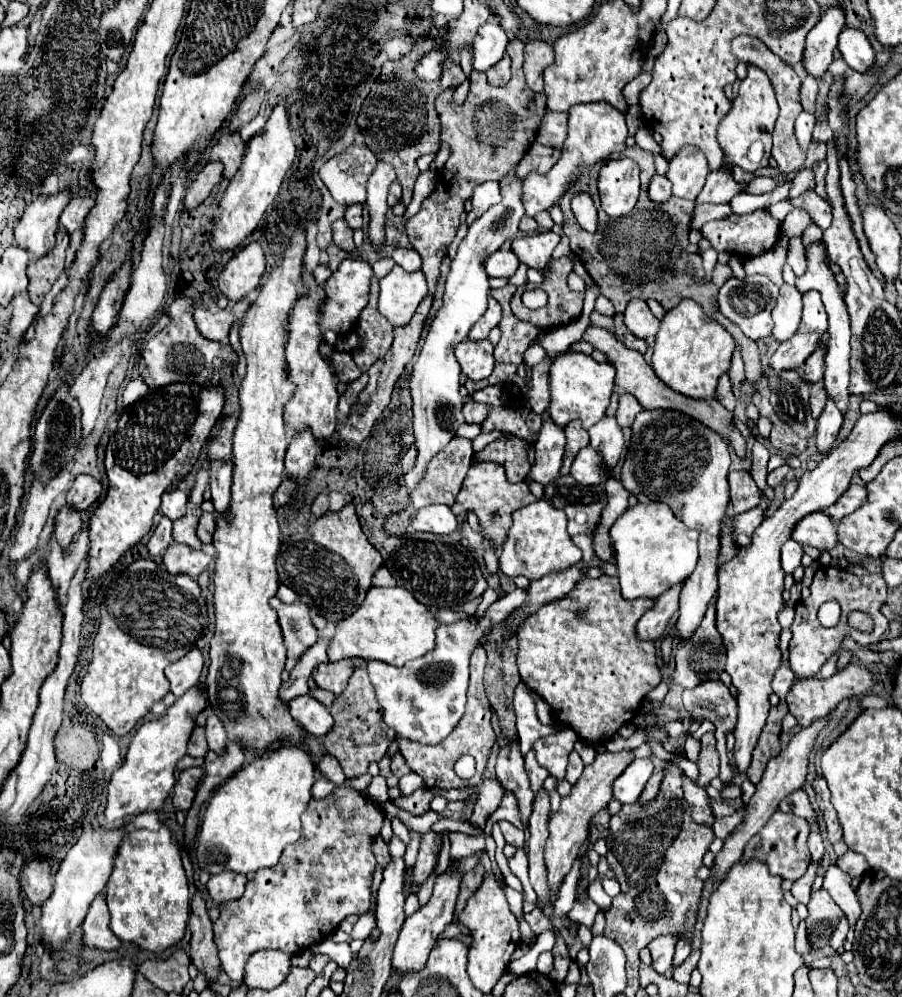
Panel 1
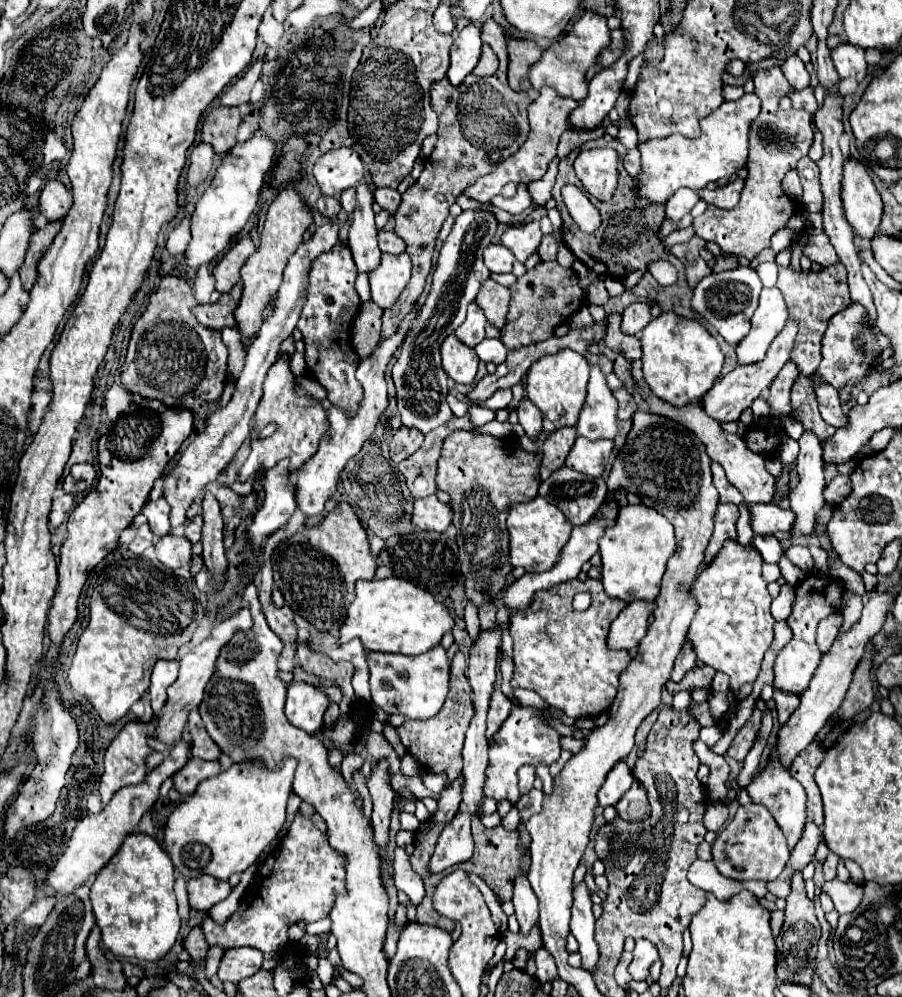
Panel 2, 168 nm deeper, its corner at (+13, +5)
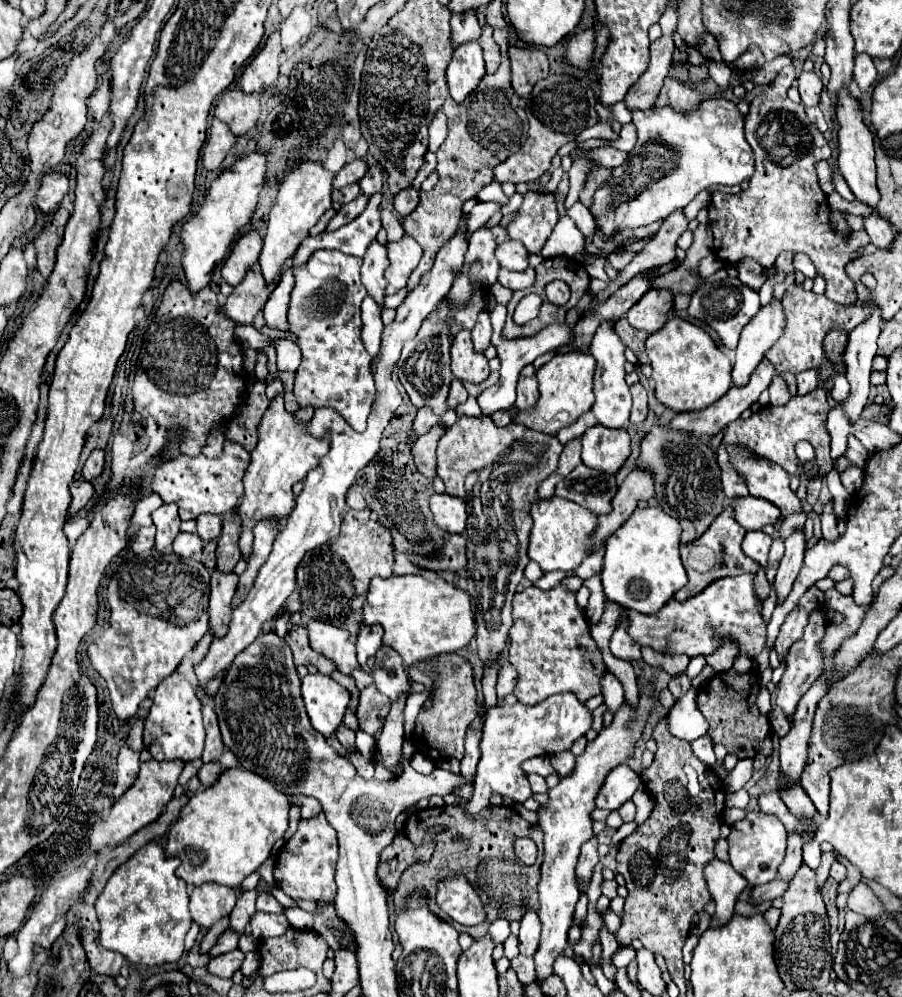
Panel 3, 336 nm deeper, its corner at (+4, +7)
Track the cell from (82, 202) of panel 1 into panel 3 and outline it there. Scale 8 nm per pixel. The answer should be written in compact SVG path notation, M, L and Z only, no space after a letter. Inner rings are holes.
M50 172L42 178L42 184L40 184L40 190L36 194L36 204L42 212L50 214L54 212L62 198L68 194L68 178L64 174L58 174L58 172Z

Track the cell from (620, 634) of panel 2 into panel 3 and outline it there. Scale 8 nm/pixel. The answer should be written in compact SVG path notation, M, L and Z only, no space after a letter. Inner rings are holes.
M622 620L618 624L616 632L610 638L610 650L620 660L628 660L628 662L640 660L640 648L642 646L638 646L638 642L632 640L632 636L628 634L628 626L626 624L628 624L626 620Z

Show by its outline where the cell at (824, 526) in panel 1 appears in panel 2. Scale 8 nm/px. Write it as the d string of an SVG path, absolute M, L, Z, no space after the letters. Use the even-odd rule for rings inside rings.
M757 504L749 506L751 512L751 530L755 534L773 534L773 532L789 532L795 514L791 510L781 510L777 504Z

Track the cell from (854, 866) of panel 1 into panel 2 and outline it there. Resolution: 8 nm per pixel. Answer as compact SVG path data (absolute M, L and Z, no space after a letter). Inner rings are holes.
M829 852L829 856L827 856L827 860L823 862L823 874L825 874L825 880L835 880L835 876L837 876L837 856L835 854L831 854Z

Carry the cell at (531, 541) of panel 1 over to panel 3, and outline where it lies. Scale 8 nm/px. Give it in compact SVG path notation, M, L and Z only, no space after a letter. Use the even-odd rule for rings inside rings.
M552 496L550 500L534 502L530 508L530 516L534 520L534 526L530 532L528 558L538 562L542 572L576 570L580 566L580 562L592 552L588 534L596 528L598 518L594 518L586 508L582 508L570 500Z

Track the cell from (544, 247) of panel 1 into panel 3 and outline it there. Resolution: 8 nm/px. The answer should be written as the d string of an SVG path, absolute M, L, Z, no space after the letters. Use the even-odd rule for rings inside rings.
M526 192L518 218L512 220L506 230L512 240L520 240L528 252L538 254L552 234L558 218L554 194L542 196L538 192Z

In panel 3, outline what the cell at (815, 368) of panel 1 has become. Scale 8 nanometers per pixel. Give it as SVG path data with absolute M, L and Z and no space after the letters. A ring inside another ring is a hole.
M774 376L770 384L770 404L772 406L784 406L790 400L790 390L788 384L782 376Z

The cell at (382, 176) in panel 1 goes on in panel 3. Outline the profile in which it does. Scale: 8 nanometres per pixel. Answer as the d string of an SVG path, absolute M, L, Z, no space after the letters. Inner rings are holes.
M372 240L362 262L362 284L366 286L368 294L376 298L376 302L382 306L384 298L384 270L388 268L388 250L378 240Z

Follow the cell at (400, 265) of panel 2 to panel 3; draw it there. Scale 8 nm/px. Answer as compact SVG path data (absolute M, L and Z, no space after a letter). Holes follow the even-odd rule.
M404 236L398 244L388 244L390 266L384 272L384 278L388 280L386 294L396 294L406 286L408 276L418 266L420 258L422 248L414 240L410 240L410 236Z

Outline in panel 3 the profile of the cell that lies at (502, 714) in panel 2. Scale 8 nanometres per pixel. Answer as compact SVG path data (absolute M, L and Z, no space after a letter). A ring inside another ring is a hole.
M508 664L508 666L500 668L500 674L498 674L498 684L496 684L498 702L502 702L504 696L512 694L512 692L514 692L514 686L516 686L516 672L514 672L514 668Z

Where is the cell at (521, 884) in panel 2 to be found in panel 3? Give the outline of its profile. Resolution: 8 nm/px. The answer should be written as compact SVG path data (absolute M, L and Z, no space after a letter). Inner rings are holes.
M528 908L520 922L522 922L520 924L520 934L518 934L520 954L534 956L536 950L538 950L538 944L540 944L540 926L542 926L540 918L538 918L538 912Z

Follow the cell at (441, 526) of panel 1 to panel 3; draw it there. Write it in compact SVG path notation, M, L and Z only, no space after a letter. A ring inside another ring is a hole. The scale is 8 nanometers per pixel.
M432 494L430 510L434 514L434 524L442 532L462 534L466 528L466 510L464 500L450 494Z

